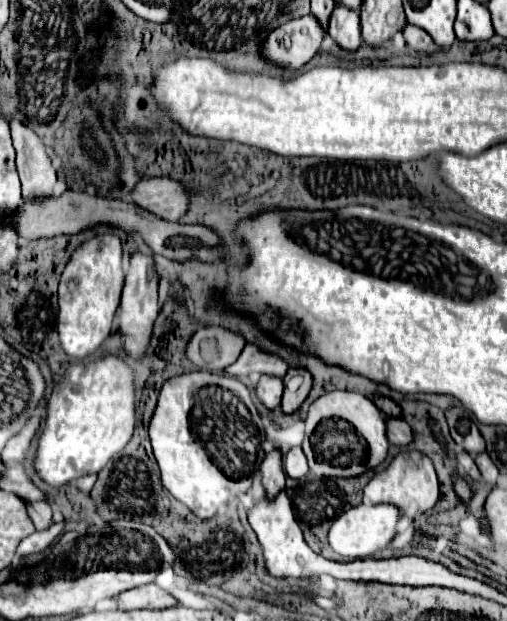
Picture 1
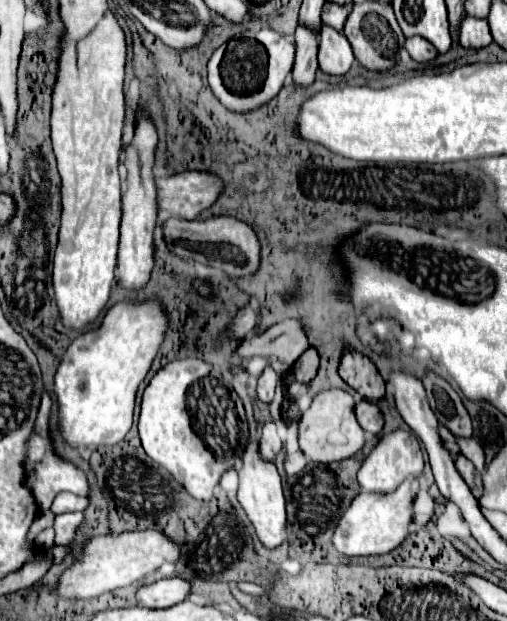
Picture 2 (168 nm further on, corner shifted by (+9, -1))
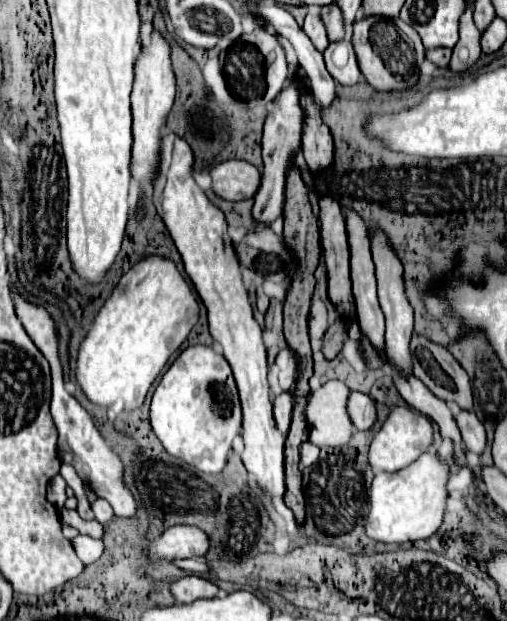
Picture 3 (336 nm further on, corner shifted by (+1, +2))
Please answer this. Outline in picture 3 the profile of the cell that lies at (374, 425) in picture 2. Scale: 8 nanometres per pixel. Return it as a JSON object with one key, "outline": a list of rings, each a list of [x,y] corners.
{"outline":[[[352,391],[350,397],[348,397],[348,403],[346,403],[346,411],[348,411],[348,417],[352,421],[352,425],[358,429],[358,431],[366,431],[372,427],[374,419],[376,419],[376,407],[374,407],[374,401],[364,395],[364,393],[358,393],[358,391]]]}

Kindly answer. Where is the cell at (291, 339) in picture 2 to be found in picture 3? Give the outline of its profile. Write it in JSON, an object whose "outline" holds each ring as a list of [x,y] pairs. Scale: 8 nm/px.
{"outline":[[[314,299],[312,301],[312,311],[310,311],[310,341],[312,341],[312,347],[318,347],[326,329],[328,329],[328,311],[326,311],[326,305],[320,301],[320,299]]]}

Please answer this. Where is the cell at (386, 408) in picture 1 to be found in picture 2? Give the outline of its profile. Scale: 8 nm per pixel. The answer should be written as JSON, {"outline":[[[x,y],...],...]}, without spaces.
{"outline":[[[346,352],[346,356],[342,356],[340,376],[358,392],[362,400],[378,402],[380,398],[384,398],[384,380],[368,358],[356,352]]]}

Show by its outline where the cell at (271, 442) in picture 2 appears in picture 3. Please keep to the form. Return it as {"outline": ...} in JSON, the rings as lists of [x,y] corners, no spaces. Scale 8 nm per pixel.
{"outline":[[[284,391],[274,399],[274,419],[276,419],[276,425],[282,433],[288,433],[294,403],[296,403],[296,399],[294,399],[292,391]]]}

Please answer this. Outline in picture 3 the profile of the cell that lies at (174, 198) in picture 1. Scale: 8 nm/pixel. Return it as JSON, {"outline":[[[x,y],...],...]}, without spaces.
{"outline":[[[224,161],[212,169],[212,189],[226,201],[252,199],[260,187],[262,173],[248,161]]]}

